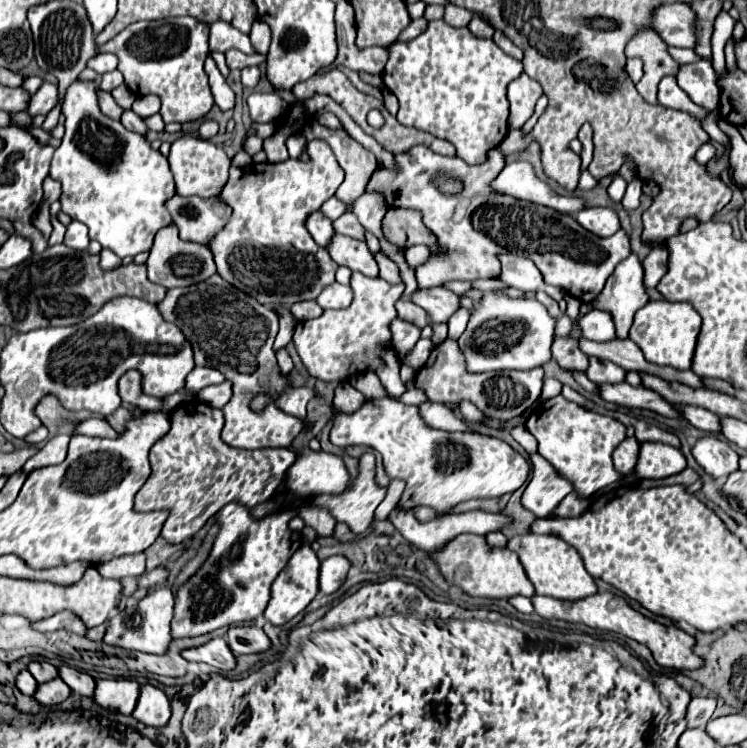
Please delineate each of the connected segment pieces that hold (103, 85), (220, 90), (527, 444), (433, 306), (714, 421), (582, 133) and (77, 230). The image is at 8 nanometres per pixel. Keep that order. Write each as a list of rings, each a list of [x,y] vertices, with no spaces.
[[[114,69],[114,71],[102,75],[102,79],[100,79],[100,89],[104,89],[104,91],[112,91],[114,87],[118,87],[118,85],[122,85],[122,83],[124,83],[122,73],[120,73],[118,69]]]
[[[212,57],[206,59],[206,73],[210,77],[210,89],[212,89],[212,95],[214,95],[214,103],[222,109],[222,111],[230,111],[234,109],[234,91],[228,87],[228,83],[224,81],[222,73],[218,71],[216,63]]]
[[[524,425],[514,427],[514,429],[510,431],[510,435],[512,435],[528,453],[534,453],[534,451],[536,451],[536,439],[534,439],[534,435],[532,435]]]
[[[446,287],[424,289],[424,293],[416,291],[412,301],[430,315],[432,323],[448,323],[448,319],[460,309],[460,297]]]
[[[690,405],[680,407],[680,411],[684,413],[684,419],[692,423],[694,427],[708,433],[716,433],[716,435],[722,433],[722,421],[716,413],[710,413],[708,409],[702,409],[702,407],[690,407]]]
[[[589,123],[582,125],[578,132],[578,139],[582,144],[581,157],[581,170],[588,169],[589,164],[593,158],[593,130]]]
[[[72,221],[66,229],[66,237],[64,237],[64,245],[76,251],[86,251],[90,239],[88,239],[88,229],[80,223],[80,221]]]

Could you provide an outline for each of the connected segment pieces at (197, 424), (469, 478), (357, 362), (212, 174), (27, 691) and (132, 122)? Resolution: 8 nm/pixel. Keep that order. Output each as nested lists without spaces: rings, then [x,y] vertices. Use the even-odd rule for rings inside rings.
[[[198,399],[188,401],[186,405],[176,407],[170,413],[170,423],[172,429],[152,445],[150,449],[150,465],[152,465],[152,475],[144,483],[144,487],[136,493],[134,509],[136,511],[168,511],[168,519],[162,525],[162,537],[170,545],[178,545],[190,537],[194,537],[210,517],[214,517],[222,507],[228,503],[240,503],[252,509],[258,503],[264,503],[272,497],[272,493],[278,489],[278,485],[284,481],[284,475],[288,467],[296,461],[296,455],[288,447],[278,447],[278,449],[234,449],[226,445],[220,439],[220,431],[224,425],[224,415],[220,409],[214,409]]]
[[[368,399],[356,413],[338,415],[333,421],[329,439],[340,449],[366,445],[378,451],[386,475],[406,483],[398,505],[400,509],[426,505],[438,515],[446,515],[456,505],[470,499],[514,493],[524,485],[530,473],[526,459],[508,443],[470,431],[450,433],[426,427],[414,405],[404,405],[394,399]]]
[[[352,273],[350,287],[354,291],[354,299],[346,309],[326,309],[320,317],[298,321],[294,329],[294,347],[302,359],[306,371],[322,381],[348,381],[366,371],[374,371],[386,391],[392,397],[398,397],[406,391],[400,381],[400,359],[394,349],[388,347],[392,339],[390,323],[396,319],[394,303],[400,299],[404,291],[402,285],[388,285],[380,277],[364,277],[362,273]]]
[[[184,131],[172,143],[168,153],[168,163],[180,197],[192,197],[192,195],[198,195],[202,199],[218,197],[224,185],[228,183],[228,169],[230,169],[228,155],[224,153],[222,147],[214,145],[210,139],[202,139],[196,131]]]
[[[24,669],[24,671],[18,675],[16,685],[18,685],[18,689],[20,689],[24,695],[34,695],[34,693],[36,693],[36,687],[38,687],[36,679],[32,677],[32,673],[30,673],[28,669]]]
[[[124,109],[124,113],[122,113],[122,117],[120,117],[120,123],[126,127],[126,129],[130,129],[130,131],[136,131],[136,133],[146,133],[146,125],[144,125],[144,121],[132,111],[132,109]]]

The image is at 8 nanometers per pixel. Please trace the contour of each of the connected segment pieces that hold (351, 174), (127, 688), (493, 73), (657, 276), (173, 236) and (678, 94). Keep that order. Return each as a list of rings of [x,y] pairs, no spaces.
[[[312,121],[304,127],[304,137],[308,141],[312,141],[314,137],[320,137],[332,147],[340,167],[346,173],[344,183],[336,191],[336,197],[346,205],[346,211],[352,211],[354,201],[366,191],[366,185],[372,173],[376,171],[374,155],[366,151],[358,141],[354,141],[346,131],[326,129],[318,125],[318,121]]]
[[[102,679],[96,685],[94,701],[100,707],[116,709],[122,715],[130,715],[140,695],[140,683],[128,679]]]
[[[442,19],[430,21],[422,35],[410,41],[394,41],[386,49],[388,61],[382,81],[400,101],[398,121],[406,127],[450,141],[456,147],[458,157],[468,165],[482,165],[488,161],[488,153],[498,147],[508,133],[506,85],[521,75],[522,61],[504,53],[492,39],[478,39],[468,31],[468,27],[450,27]]]
[[[658,243],[652,247],[652,251],[646,255],[646,259],[642,259],[642,267],[644,267],[644,287],[656,287],[658,281],[662,279],[662,275],[666,273],[666,249],[664,243]]]
[[[168,225],[168,227],[160,229],[160,233],[156,233],[146,267],[148,267],[148,279],[166,289],[188,287],[188,285],[206,281],[208,277],[212,277],[216,273],[216,265],[214,265],[210,249],[202,243],[180,239],[176,225]]]
[[[662,77],[660,85],[658,85],[658,101],[660,105],[664,107],[670,107],[670,109],[676,109],[676,111],[684,111],[684,113],[690,113],[694,119],[698,119],[700,123],[710,115],[708,109],[696,105],[688,93],[678,85],[676,77]]]

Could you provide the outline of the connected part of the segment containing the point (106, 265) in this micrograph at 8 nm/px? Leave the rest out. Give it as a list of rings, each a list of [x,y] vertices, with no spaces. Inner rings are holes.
[[[102,249],[99,255],[100,255],[99,265],[103,270],[113,270],[122,264],[122,259],[120,259],[109,249]]]

